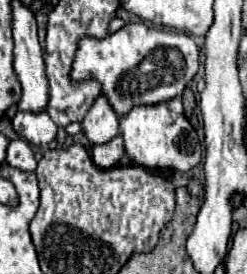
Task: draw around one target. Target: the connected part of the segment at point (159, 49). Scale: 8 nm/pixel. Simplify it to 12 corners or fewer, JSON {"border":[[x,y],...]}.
{"border":[[129,22],[83,38],[73,80],[113,110],[181,96],[199,68],[189,34]]}

